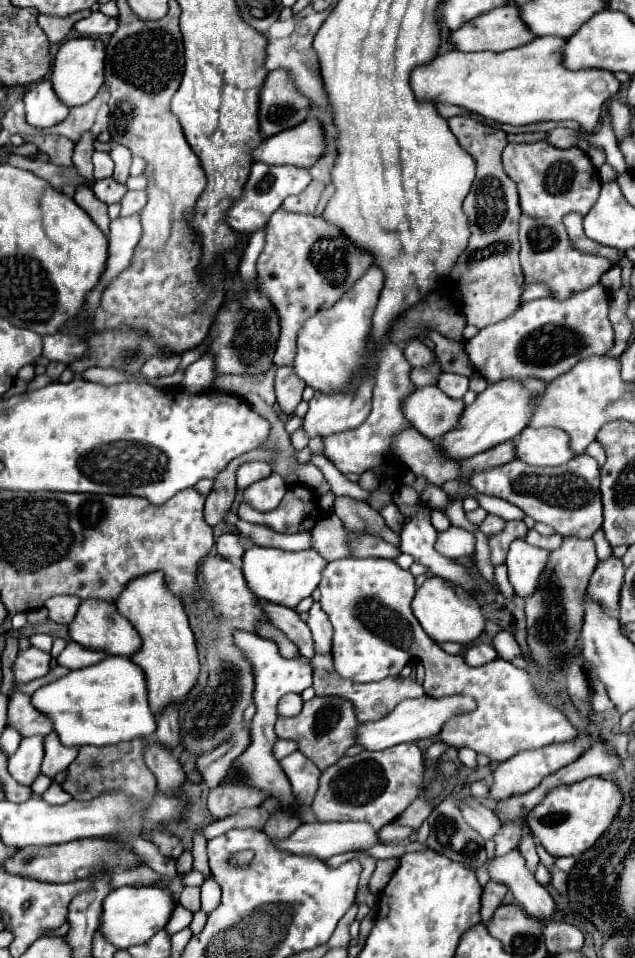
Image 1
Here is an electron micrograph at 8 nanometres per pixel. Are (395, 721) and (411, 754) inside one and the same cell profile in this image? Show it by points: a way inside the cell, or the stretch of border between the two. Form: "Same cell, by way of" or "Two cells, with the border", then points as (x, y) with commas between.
Two cells, with the border (362, 750), (382, 751), (383, 749), (388, 749), (389, 747), (400, 745), (401, 743), (416, 742)

